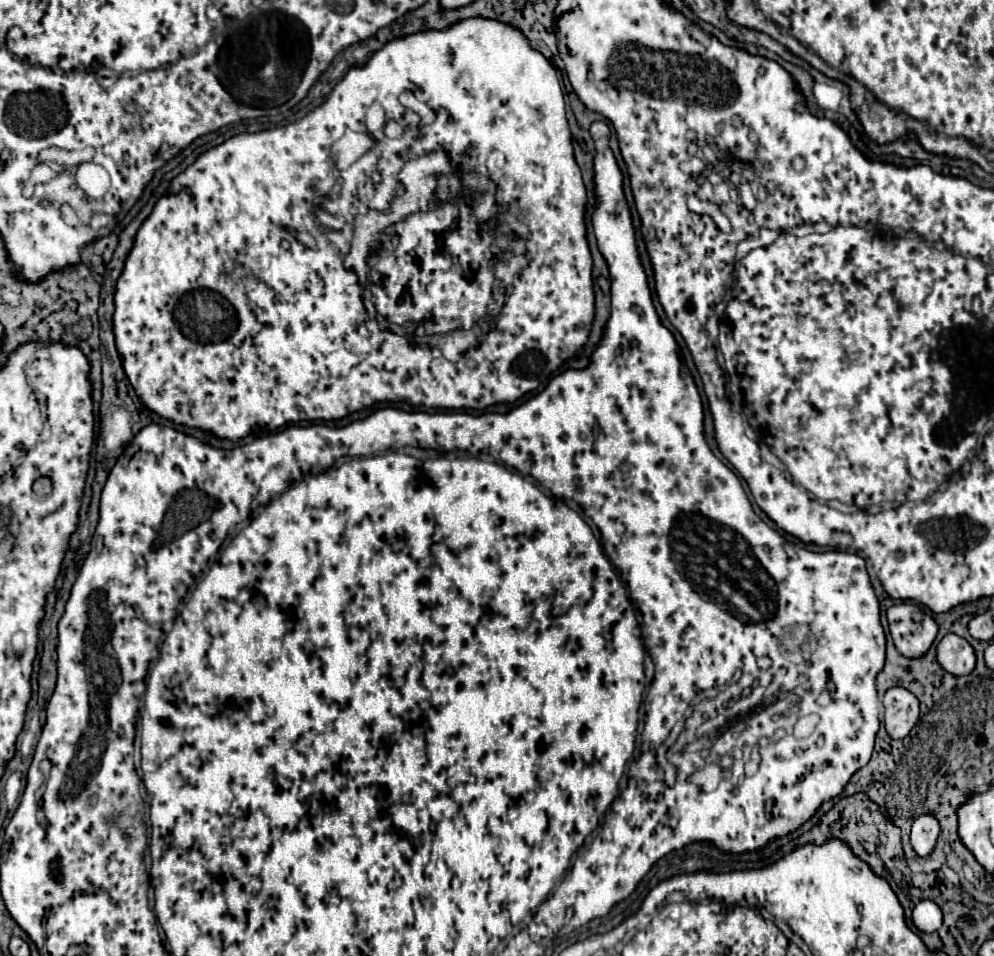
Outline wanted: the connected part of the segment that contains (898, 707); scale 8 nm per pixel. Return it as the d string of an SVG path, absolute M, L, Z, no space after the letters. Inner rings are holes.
M892 688L884 694L884 724L890 738L898 740L910 734L918 722L918 698L902 688Z

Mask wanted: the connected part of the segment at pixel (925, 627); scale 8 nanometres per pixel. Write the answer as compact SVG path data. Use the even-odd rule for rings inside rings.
M894 604L886 610L886 618L892 640L906 658L924 654L938 634L938 624L916 604Z

